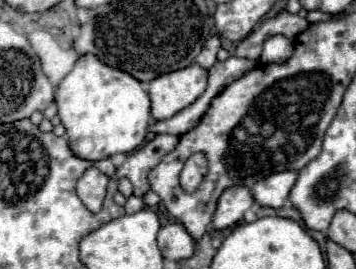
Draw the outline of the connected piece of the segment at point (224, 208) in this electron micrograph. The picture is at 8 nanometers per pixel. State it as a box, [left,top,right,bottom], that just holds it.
[213,185,255,229]

